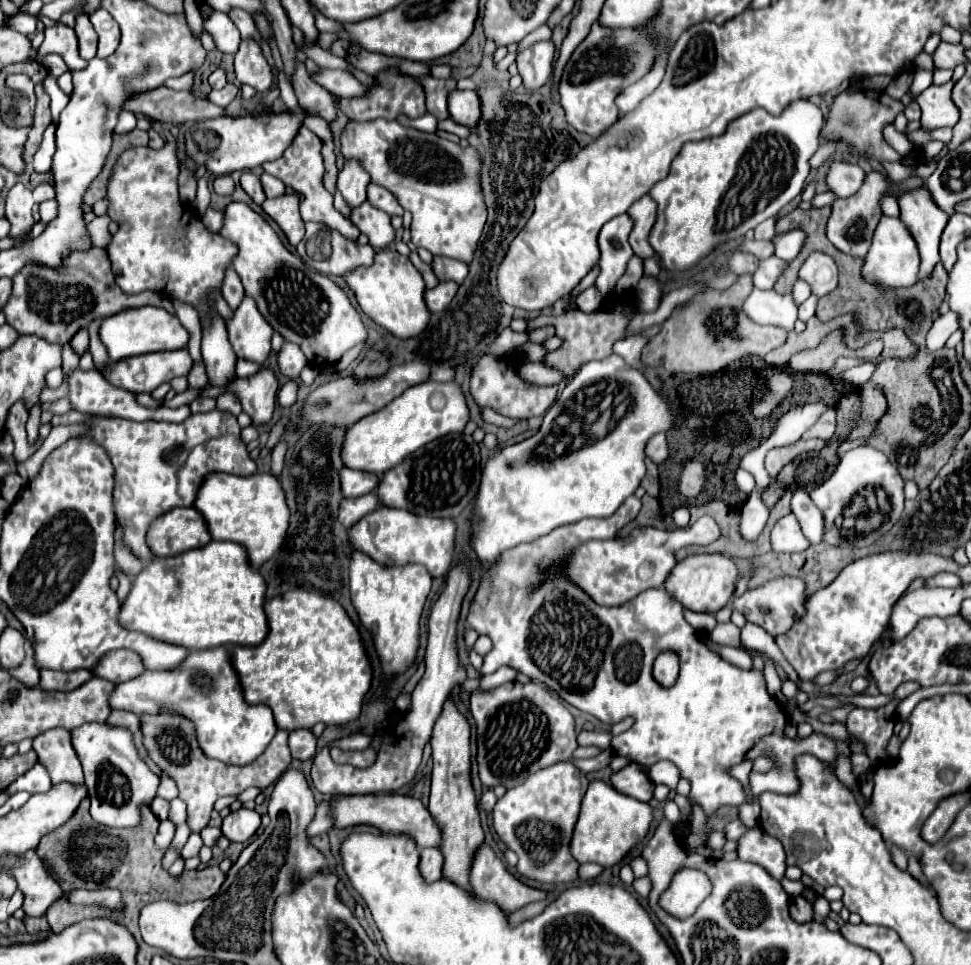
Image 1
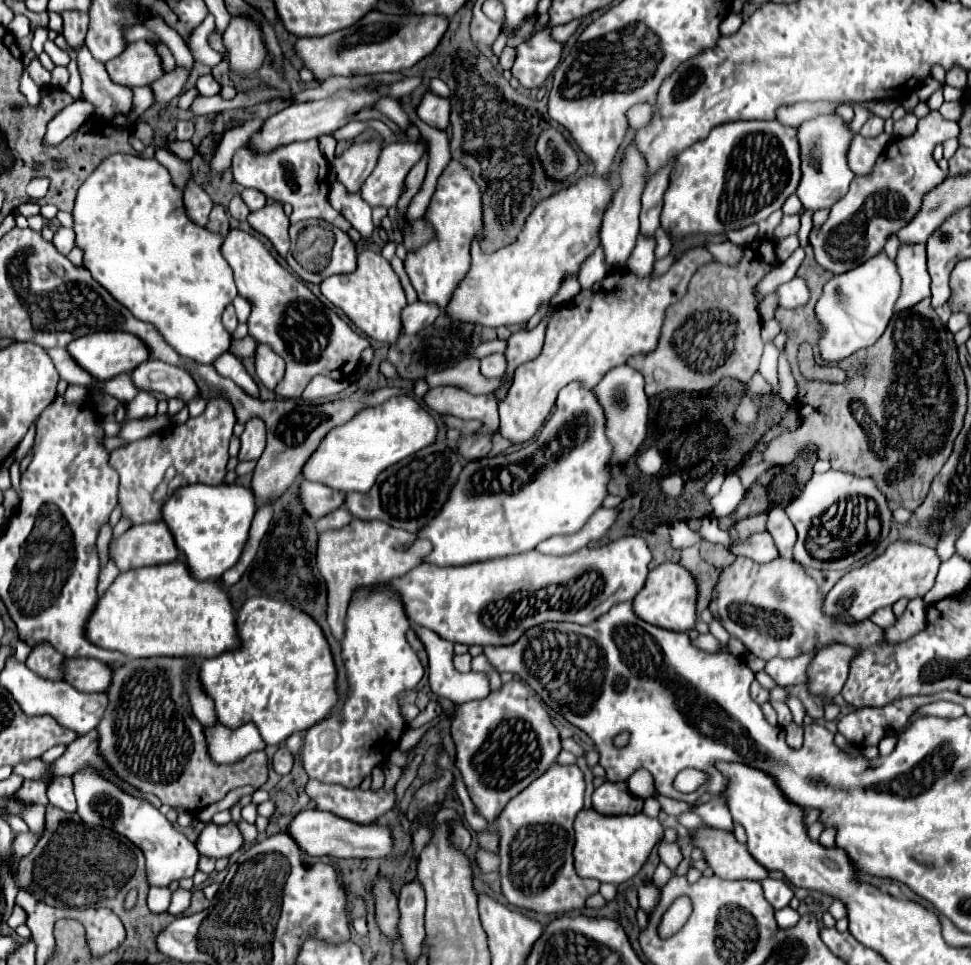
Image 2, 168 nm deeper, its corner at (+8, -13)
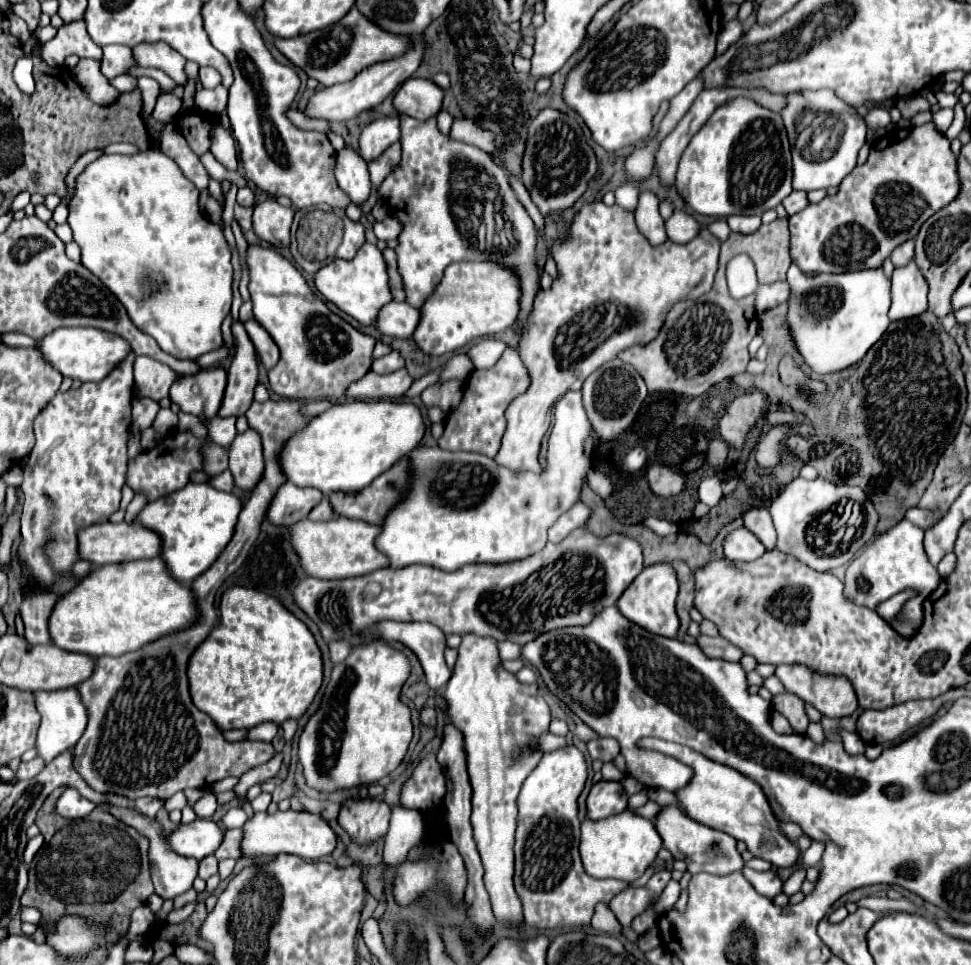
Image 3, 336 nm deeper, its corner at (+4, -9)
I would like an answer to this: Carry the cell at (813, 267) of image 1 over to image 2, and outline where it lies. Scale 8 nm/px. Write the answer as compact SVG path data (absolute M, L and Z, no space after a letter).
M794 277L794 279L790 279L788 283L782 283L776 289L776 297L778 297L780 307L794 309L794 307L800 307L800 305L804 305L808 301L810 291L808 291L806 283L800 277Z

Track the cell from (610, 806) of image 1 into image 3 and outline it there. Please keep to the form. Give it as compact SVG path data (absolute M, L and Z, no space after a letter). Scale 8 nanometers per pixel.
M630 809L618 815L606 817L602 821L592 821L592 819L582 821L580 855L582 855L586 873L592 877L598 877L598 879L612 877L612 879L632 883L644 875L644 871L656 859L660 847L662 847L662 839L654 827L654 821Z

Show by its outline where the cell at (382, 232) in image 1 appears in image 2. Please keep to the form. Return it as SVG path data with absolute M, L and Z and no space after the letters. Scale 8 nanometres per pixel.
M334 179L332 187L330 187L330 205L334 209L340 209L340 213L352 223L354 229L360 231L362 237L370 237L370 233L374 229L372 209L360 197L360 191L350 193L338 179Z

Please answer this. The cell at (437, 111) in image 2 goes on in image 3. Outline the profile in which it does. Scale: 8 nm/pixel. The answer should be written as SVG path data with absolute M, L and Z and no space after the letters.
M408 79L394 95L398 113L406 113L420 121L432 119L442 111L444 91L430 79Z

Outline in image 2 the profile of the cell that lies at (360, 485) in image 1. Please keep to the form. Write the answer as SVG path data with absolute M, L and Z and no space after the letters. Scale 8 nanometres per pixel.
M302 481L298 485L298 499L302 503L302 509L308 513L308 517L320 519L324 513L330 513L332 509L342 507L340 501L344 501L344 493L328 489L326 485Z

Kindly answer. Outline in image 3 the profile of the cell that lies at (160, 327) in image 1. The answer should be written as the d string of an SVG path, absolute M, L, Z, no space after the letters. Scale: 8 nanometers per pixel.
M80 327L80 329L56 329L48 337L38 341L38 351L44 355L46 361L50 361L64 377L78 379L78 381L102 381L116 365L128 357L132 351L130 345L122 339L116 337L114 333L104 333L100 329L92 327Z

